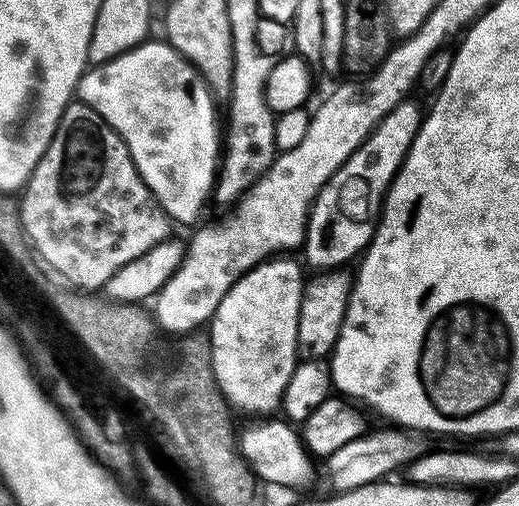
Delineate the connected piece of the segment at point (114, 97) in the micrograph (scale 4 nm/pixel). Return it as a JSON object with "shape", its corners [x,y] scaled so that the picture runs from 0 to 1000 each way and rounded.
{"shape":[[[285,77],[276,87],[249,99],[249,103],[235,105],[233,111],[220,113],[214,121],[204,121],[198,128],[170,134],[160,150],[152,154],[148,184],[166,206],[179,209],[193,223],[198,231],[198,241],[220,263],[233,267],[233,275],[249,291],[249,306],[264,330],[272,354],[287,370],[287,377],[299,387],[299,395],[306,399],[306,407],[322,419],[331,439],[345,443],[347,437],[353,445],[370,443],[368,447],[374,447],[385,435],[382,429],[391,421],[391,403],[403,397],[403,391],[408,387],[418,356],[418,328],[426,318],[426,239],[424,233],[422,239],[414,233],[414,208],[418,208],[418,200],[416,194],[408,192],[407,178],[399,174],[383,142],[331,89],[324,89],[320,79],[306,77],[306,81],[297,81],[297,77]]]}

